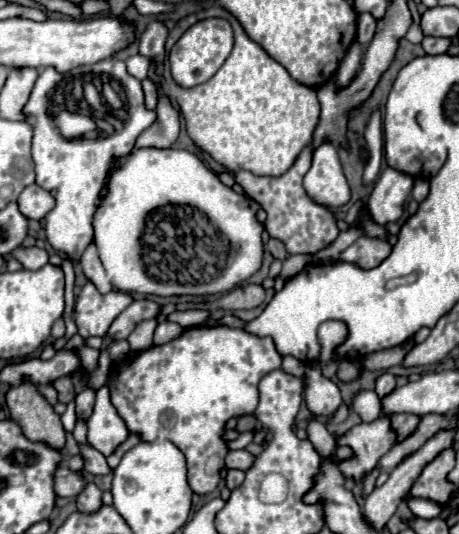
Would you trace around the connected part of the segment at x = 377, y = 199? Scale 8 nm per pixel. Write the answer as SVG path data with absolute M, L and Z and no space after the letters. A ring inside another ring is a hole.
M386 168L374 184L374 190L366 202L368 214L378 224L396 222L404 212L404 202L414 188L414 178L396 168Z

